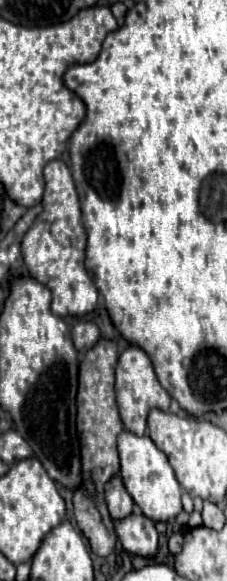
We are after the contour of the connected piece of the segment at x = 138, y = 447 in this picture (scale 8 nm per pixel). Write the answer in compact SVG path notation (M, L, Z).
M122 431L118 435L118 455L120 455L120 477L134 499L134 503L140 507L140 511L152 519L152 521L168 521L176 517L182 511L180 495L182 487L176 481L176 475L168 463L168 457L154 445L154 441L148 435L134 435L130 431Z

